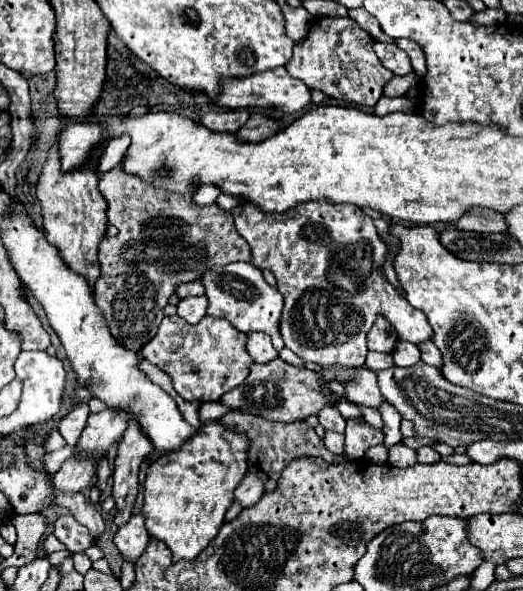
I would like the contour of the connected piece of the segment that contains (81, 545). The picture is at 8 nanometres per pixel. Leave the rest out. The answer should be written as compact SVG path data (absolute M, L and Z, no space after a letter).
M70 514L60 516L54 524L54 536L70 550L70 552L84 552L92 546L92 538L84 526L80 526Z

